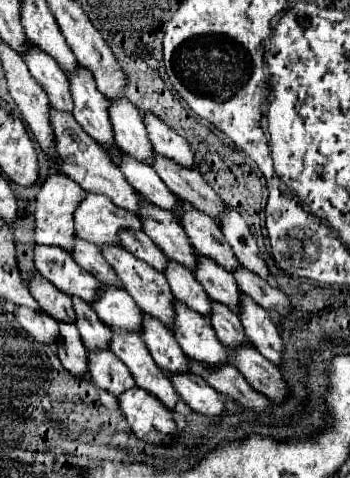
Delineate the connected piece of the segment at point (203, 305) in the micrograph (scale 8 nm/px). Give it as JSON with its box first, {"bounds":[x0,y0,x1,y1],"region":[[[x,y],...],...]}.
{"bounds":[164,260,212,318],"region":[[[174,260],[168,262],[168,268],[166,268],[164,274],[166,274],[166,280],[168,280],[170,288],[172,288],[172,294],[180,302],[184,302],[190,310],[194,310],[194,312],[208,318],[208,310],[212,310],[210,298],[204,292],[204,288],[196,282],[194,274],[188,268],[174,262]]]}

